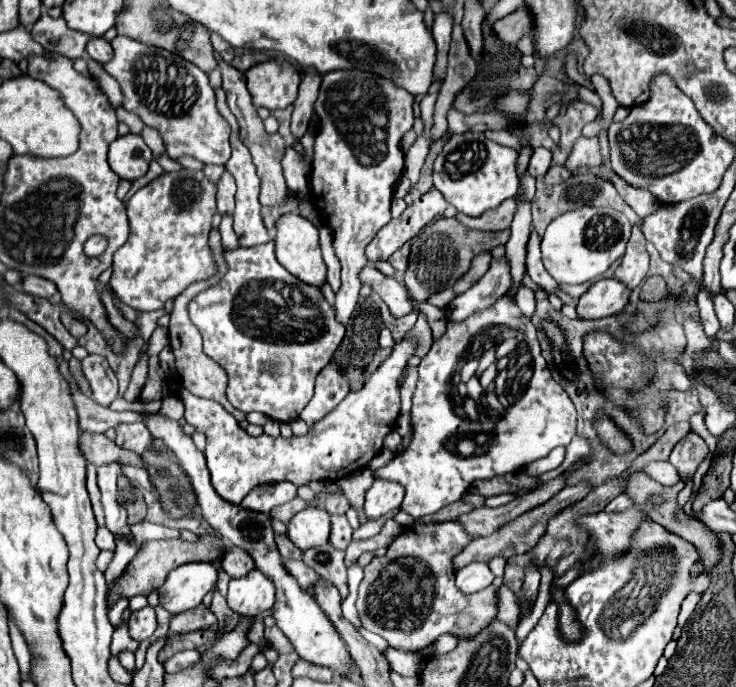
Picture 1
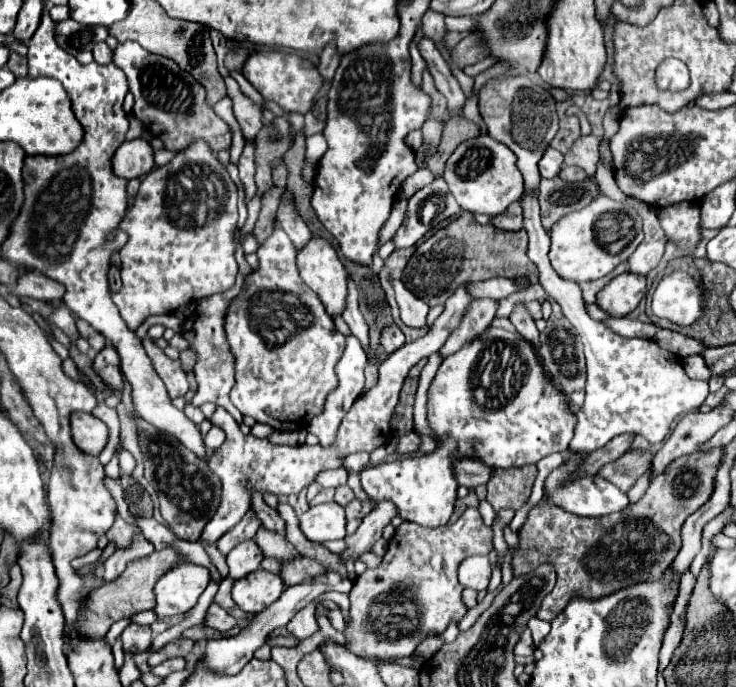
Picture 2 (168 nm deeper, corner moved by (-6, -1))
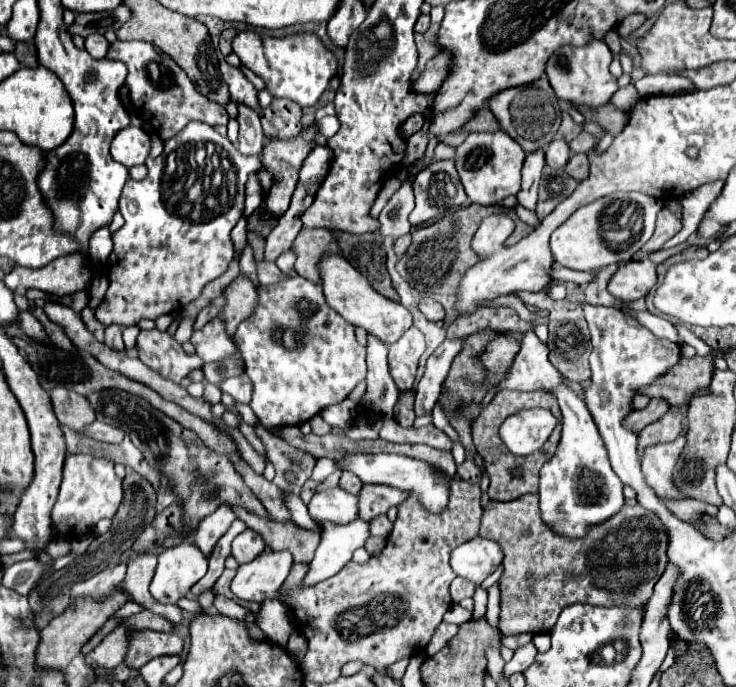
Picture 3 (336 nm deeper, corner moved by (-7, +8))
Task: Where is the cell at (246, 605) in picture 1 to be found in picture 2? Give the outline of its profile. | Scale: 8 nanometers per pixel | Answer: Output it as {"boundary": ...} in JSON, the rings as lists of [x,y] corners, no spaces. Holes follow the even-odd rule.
{"boundary":[[[256,569],[254,573],[236,581],[232,589],[234,603],[246,613],[258,613],[270,607],[278,595],[284,591],[284,581],[280,575],[268,573],[264,569]]]}

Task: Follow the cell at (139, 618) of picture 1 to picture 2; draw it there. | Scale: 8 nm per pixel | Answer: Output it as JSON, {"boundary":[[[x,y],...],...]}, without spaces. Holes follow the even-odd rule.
{"boundary":[[[130,623],[124,633],[122,633],[122,643],[124,643],[124,651],[132,651],[132,653],[138,653],[138,651],[144,651],[150,647],[150,627],[148,625],[136,625],[136,623]]]}

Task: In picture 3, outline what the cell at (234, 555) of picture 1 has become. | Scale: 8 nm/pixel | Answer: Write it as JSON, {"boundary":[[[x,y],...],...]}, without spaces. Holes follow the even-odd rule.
{"boundary":[[[245,530],[245,532],[241,532],[241,534],[233,540],[233,556],[237,558],[239,564],[251,562],[251,560],[257,558],[263,550],[265,550],[265,542],[263,542],[263,536],[261,536],[259,532]]]}

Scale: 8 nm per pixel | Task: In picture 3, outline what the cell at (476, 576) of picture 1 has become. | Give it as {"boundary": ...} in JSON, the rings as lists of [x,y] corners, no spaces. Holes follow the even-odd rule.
{"boundary":[[[473,538],[451,552],[451,568],[457,576],[481,584],[503,562],[503,550],[497,542],[487,538]]]}

